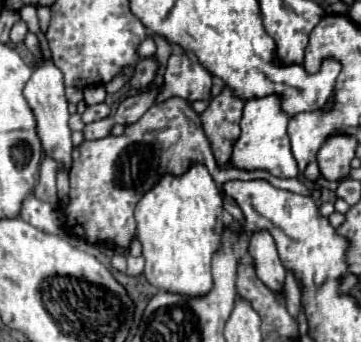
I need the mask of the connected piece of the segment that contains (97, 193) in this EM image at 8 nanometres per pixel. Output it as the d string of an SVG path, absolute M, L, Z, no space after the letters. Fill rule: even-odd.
M168 98L166 102L154 104L142 120L128 124L124 134L106 136L100 140L84 140L72 150L72 172L70 172L70 204L62 208L64 226L68 232L86 238L92 244L104 242L110 246L128 248L136 232L132 224L132 214L138 198L166 172L182 174L192 162L200 162L210 170L210 176L218 186L230 180L268 180L276 188L284 188L296 194L306 194L306 184L300 178L280 180L268 172L240 172L220 170L210 142L202 130L198 114L182 98Z

